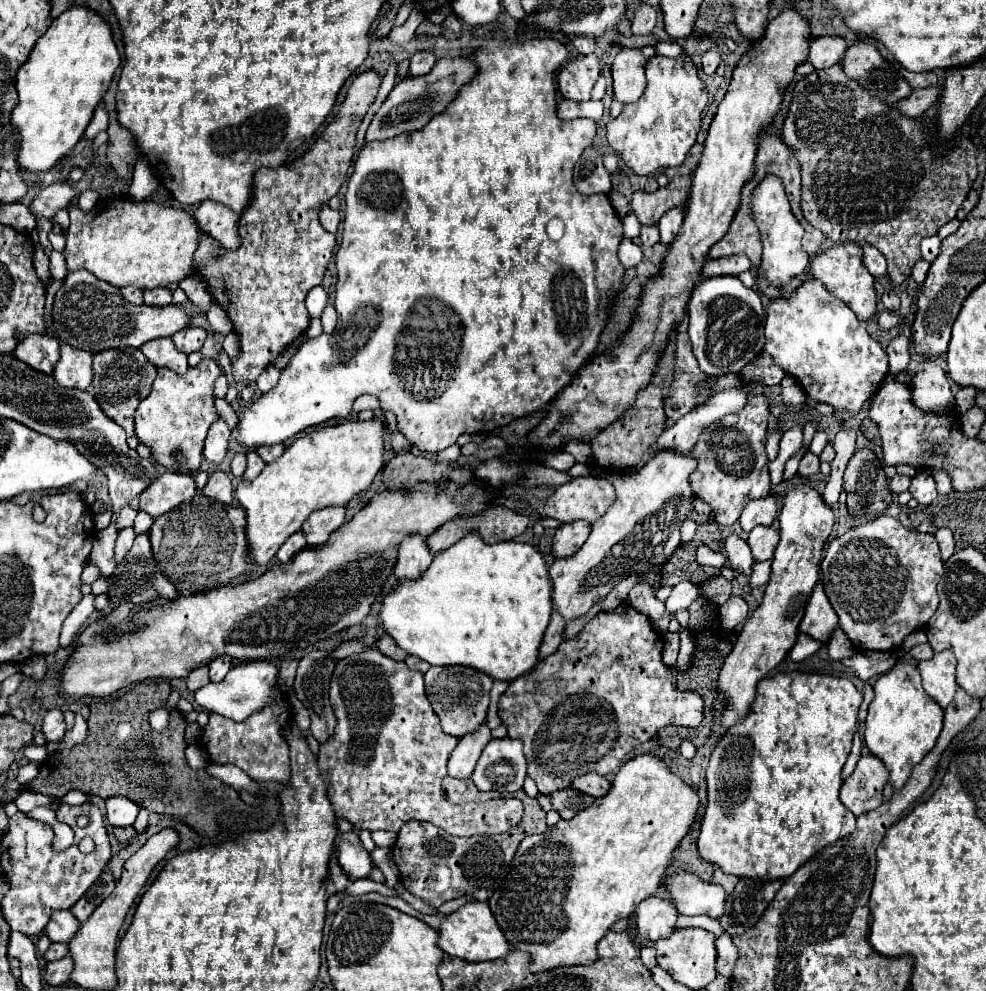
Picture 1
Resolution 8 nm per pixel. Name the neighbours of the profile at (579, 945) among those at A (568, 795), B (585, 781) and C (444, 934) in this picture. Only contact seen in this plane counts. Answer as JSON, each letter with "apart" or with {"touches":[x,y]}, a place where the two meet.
{"A":{"touches":[579,811]},"B":{"touches":[605,793]},"C":{"touches":[497,925]}}

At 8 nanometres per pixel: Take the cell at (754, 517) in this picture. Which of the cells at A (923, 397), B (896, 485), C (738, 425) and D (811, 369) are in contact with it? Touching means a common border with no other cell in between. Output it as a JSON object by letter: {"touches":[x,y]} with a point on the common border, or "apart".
{"A":"apart","B":"apart","C":{"touches":[749,501]},"D":"apart"}

